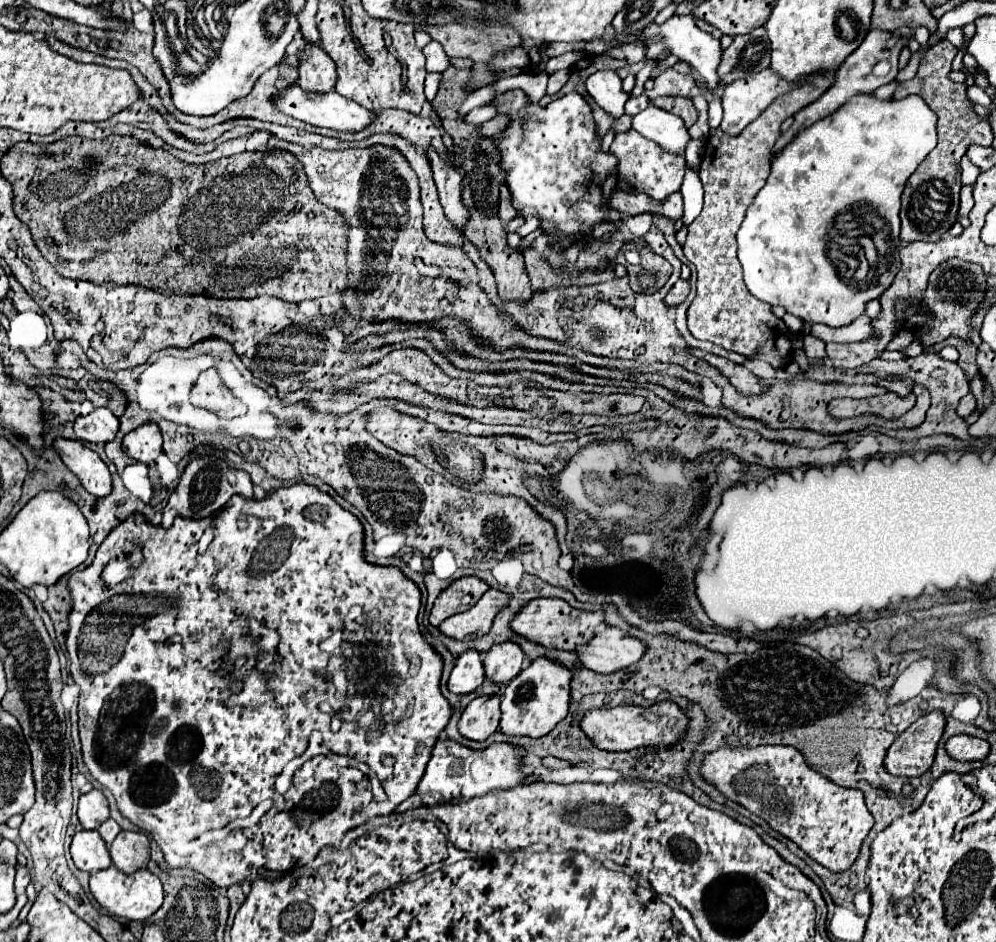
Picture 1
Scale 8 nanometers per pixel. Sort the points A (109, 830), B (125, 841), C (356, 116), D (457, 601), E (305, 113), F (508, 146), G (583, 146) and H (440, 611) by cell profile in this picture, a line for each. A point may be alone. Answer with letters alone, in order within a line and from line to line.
A
B
C E
D H
F G

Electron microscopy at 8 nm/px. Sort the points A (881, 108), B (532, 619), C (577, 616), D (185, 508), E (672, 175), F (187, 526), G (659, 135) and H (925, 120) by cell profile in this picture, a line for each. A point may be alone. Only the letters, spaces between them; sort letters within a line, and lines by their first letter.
A H
B C
D
E
F
G

